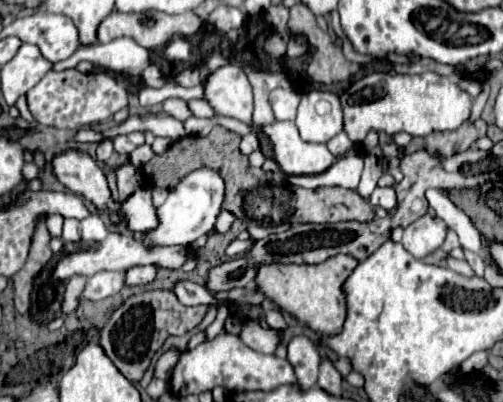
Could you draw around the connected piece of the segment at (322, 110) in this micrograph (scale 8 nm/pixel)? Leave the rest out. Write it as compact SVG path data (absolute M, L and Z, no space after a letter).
M312 90L302 96L296 126L304 142L328 142L340 134L340 100L332 92Z

